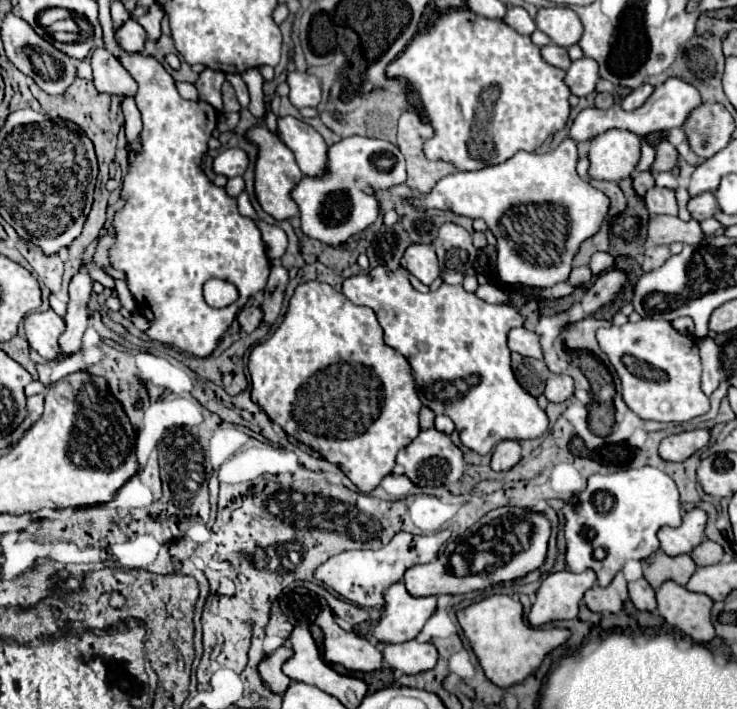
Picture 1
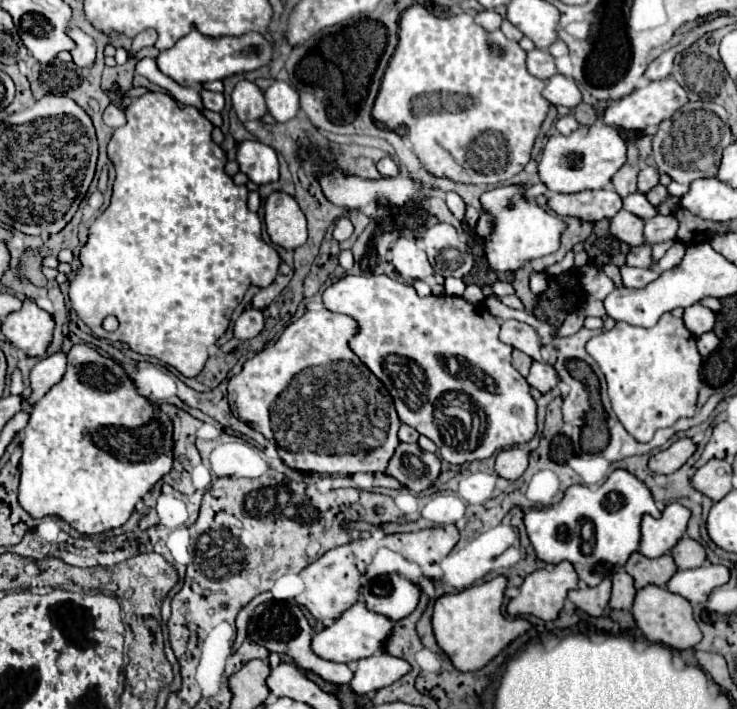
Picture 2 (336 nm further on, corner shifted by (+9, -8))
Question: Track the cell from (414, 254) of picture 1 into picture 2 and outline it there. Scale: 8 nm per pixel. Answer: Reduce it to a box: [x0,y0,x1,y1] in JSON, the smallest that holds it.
[392,238,432,280]

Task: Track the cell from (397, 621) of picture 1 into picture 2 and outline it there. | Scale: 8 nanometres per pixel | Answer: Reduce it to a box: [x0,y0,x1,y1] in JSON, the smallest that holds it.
[312,602,392,664]

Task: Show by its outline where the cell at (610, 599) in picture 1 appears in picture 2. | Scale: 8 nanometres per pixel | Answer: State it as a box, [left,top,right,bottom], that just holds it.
[568,578,610,616]

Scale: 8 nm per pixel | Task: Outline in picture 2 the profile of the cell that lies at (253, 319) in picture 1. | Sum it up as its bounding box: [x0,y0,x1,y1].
[234,308,264,340]

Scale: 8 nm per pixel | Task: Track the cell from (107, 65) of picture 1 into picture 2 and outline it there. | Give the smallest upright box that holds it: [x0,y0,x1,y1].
[68,28,96,68]

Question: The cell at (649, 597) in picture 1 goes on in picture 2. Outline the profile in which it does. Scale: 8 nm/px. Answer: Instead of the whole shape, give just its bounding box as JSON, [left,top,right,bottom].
[610,570,636,610]

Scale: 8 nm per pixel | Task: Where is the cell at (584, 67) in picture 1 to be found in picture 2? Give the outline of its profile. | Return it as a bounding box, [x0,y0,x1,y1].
[542,74,582,108]

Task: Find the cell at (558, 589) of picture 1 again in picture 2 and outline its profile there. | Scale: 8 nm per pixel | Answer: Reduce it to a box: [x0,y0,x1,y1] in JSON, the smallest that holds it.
[506,562,578,620]

